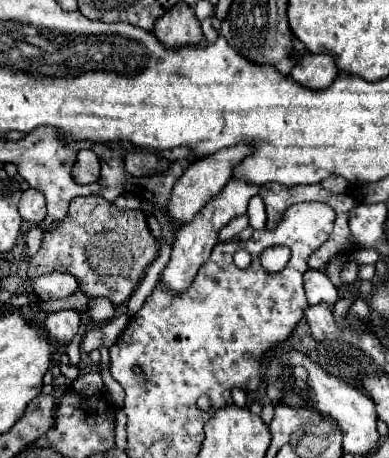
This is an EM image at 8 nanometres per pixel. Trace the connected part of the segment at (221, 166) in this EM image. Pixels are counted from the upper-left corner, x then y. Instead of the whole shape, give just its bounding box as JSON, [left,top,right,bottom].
[170,145,254,223]

